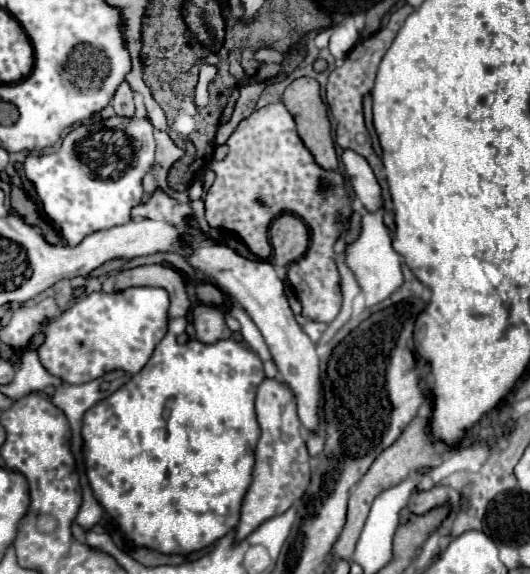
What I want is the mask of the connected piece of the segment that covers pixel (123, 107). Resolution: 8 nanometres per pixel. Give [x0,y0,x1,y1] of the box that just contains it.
[112,80,134,116]

